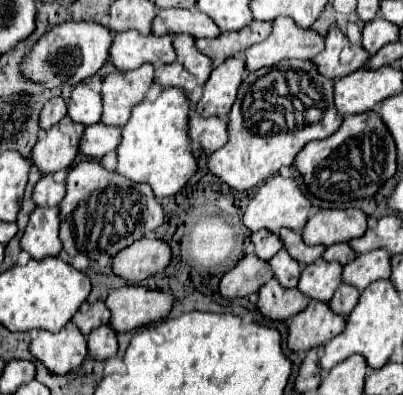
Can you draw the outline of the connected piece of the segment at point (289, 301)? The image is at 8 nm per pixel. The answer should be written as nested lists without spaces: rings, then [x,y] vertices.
[[[275,277],[259,291],[257,307],[267,319],[291,319],[309,305],[309,297],[303,297],[299,289],[283,289]]]

